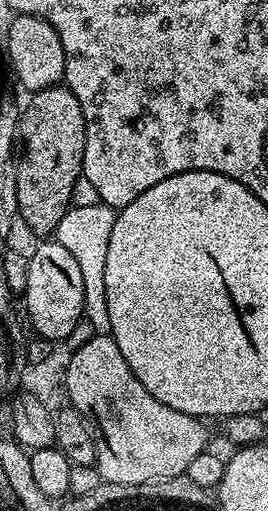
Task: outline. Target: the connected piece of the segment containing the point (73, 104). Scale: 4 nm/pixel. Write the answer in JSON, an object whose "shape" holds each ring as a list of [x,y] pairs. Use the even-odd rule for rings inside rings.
{"shape":[[[58,84],[46,90],[34,90],[28,95],[29,103],[19,114],[19,150],[23,157],[17,163],[19,176],[20,221],[25,221],[41,236],[56,231],[59,220],[71,209],[75,180],[83,177],[83,144],[85,117],[79,100],[68,86]]]}

